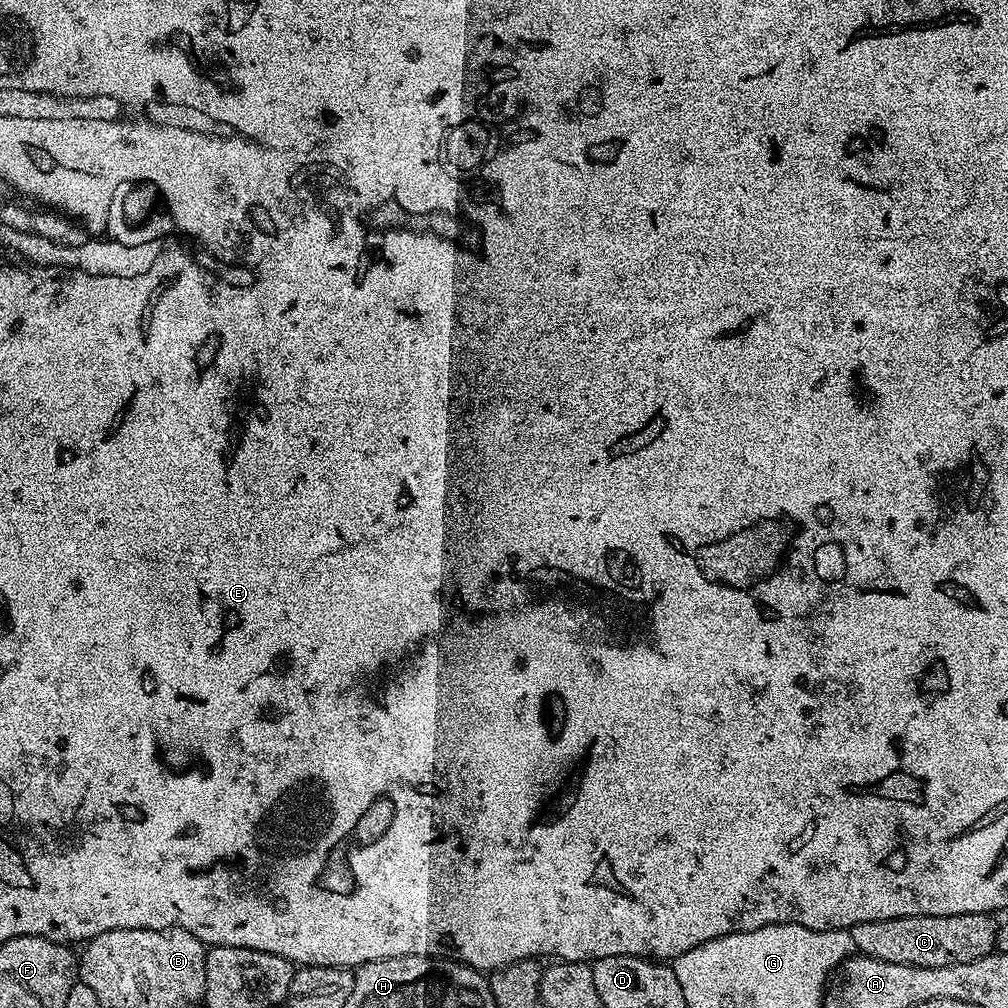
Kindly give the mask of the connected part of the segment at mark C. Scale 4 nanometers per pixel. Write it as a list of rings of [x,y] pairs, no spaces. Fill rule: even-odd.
[[[987,912],[978,914],[950,914],[949,916],[903,916],[878,922],[862,922],[852,927],[852,946],[859,955],[878,958],[882,962],[898,962],[902,966],[954,966],[974,962],[993,955],[996,946],[997,921]]]

